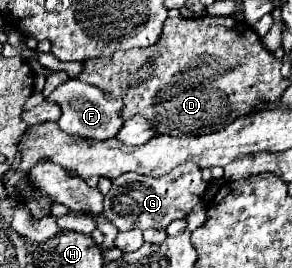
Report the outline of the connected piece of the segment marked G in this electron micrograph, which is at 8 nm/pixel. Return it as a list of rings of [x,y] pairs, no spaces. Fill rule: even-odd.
[[[185,162],[161,178],[127,172],[113,180],[111,190],[103,200],[103,216],[109,218],[121,232],[131,228],[165,230],[173,220],[185,218],[195,208],[195,204],[203,198],[205,188],[207,182],[201,178],[201,170],[193,162]]]

